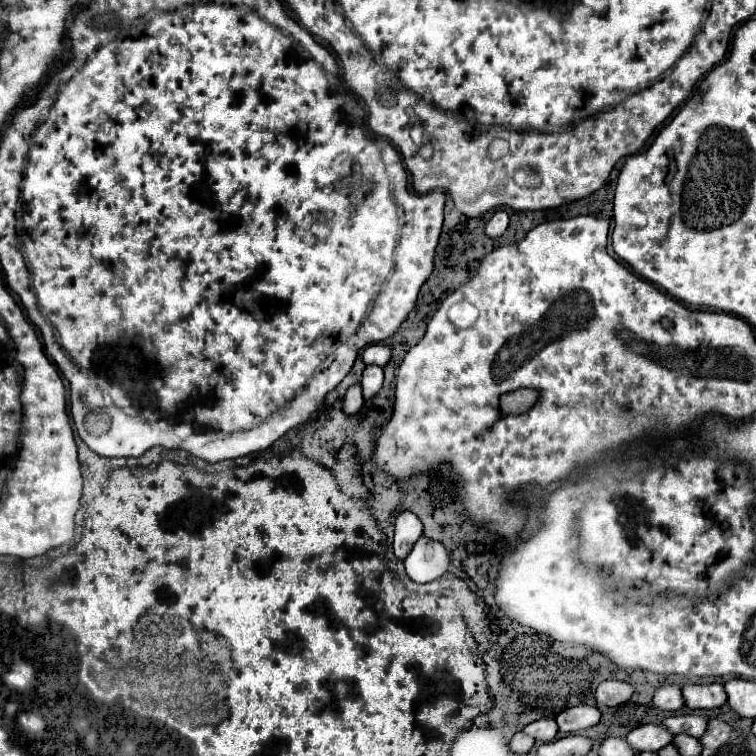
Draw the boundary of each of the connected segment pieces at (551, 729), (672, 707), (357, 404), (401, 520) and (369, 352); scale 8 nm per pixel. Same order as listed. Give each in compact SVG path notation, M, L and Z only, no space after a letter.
M539 718L523 728L525 734L533 736L539 742L551 742L557 738L557 724L553 718Z
M663 684L653 696L653 704L659 710L675 712L675 710L681 710L685 706L685 700L683 700L681 688L677 684Z
M353 384L347 392L345 392L345 398L343 398L343 410L347 414L355 414L363 404L363 388L361 384Z
M401 512L395 520L395 540L393 540L393 552L399 560L405 560L405 556L411 552L413 544L421 538L423 524L413 512Z
M385 344L367 346L365 352L363 352L363 362L365 362L365 364L385 366L389 360L391 360L391 346L385 346Z

